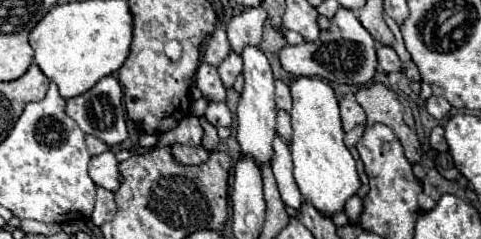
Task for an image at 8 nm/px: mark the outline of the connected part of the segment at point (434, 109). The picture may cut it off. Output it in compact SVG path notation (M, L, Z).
M431 96L431 98L427 100L427 112L429 112L433 118L437 118L437 120L445 118L445 116L451 112L451 108L453 108L453 106L451 106L445 98Z

